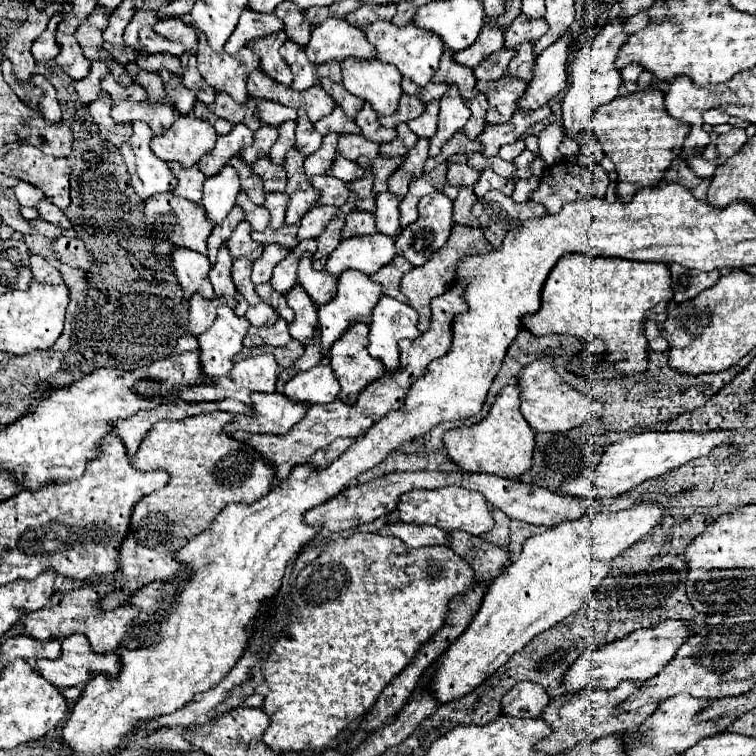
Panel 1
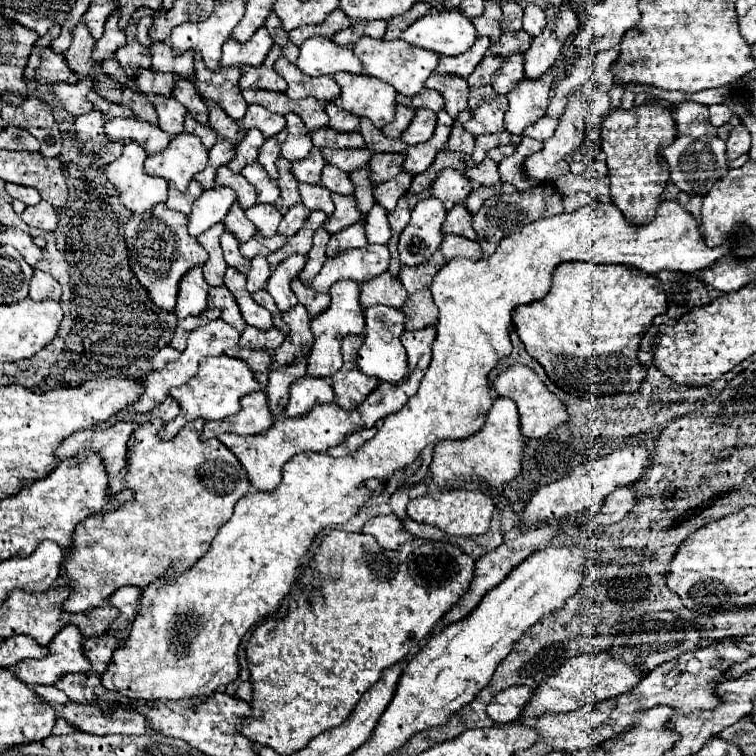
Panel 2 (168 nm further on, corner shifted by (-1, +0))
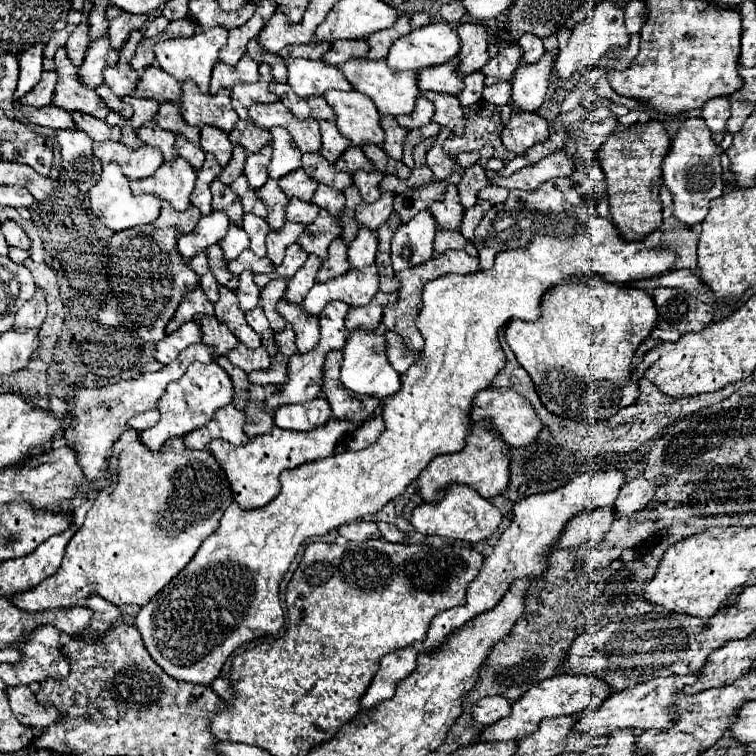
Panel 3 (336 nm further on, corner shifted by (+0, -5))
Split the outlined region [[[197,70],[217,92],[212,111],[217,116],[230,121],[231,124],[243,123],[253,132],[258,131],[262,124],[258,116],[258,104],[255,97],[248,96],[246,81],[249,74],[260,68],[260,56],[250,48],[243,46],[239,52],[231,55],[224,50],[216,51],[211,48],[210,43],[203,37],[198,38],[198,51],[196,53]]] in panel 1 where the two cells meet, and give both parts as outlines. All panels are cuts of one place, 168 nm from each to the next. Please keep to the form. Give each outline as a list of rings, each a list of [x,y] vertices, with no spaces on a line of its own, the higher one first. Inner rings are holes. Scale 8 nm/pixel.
[[[200,36],[196,63],[199,74],[208,85],[242,104],[248,99],[246,81],[252,71],[260,68],[260,56],[249,45],[243,46],[233,55],[224,50],[216,51]]]
[[[218,91],[211,108],[213,113],[222,119],[230,121],[231,124],[243,123],[253,132],[258,131],[262,126],[255,97],[248,96],[246,103],[239,104],[230,95]]]

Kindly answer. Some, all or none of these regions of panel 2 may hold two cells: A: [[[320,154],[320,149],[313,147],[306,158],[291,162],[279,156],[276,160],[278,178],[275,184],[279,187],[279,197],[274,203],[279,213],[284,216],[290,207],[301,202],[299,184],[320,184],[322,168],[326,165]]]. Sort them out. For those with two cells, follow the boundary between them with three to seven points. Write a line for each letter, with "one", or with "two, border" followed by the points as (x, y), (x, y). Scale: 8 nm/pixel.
A: two, border (292, 162), (289, 170), (299, 183)

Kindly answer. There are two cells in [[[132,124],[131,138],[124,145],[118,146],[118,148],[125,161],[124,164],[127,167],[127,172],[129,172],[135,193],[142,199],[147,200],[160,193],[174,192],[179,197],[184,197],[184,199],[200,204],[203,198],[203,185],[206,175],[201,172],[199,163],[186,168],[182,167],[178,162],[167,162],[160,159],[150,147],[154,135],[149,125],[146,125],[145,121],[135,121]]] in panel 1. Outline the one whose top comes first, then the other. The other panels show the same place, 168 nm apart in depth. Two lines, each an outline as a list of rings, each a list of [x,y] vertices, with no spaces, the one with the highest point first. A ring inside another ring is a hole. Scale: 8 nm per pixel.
[[[135,121],[131,138],[118,146],[131,178],[133,190],[147,200],[157,194],[174,192],[178,178],[167,162],[150,147],[153,133],[145,121]]]
[[[170,162],[170,166],[178,178],[174,193],[179,197],[184,197],[184,199],[200,204],[203,198],[203,185],[206,175],[201,172],[199,163],[186,168],[182,167],[178,162]]]

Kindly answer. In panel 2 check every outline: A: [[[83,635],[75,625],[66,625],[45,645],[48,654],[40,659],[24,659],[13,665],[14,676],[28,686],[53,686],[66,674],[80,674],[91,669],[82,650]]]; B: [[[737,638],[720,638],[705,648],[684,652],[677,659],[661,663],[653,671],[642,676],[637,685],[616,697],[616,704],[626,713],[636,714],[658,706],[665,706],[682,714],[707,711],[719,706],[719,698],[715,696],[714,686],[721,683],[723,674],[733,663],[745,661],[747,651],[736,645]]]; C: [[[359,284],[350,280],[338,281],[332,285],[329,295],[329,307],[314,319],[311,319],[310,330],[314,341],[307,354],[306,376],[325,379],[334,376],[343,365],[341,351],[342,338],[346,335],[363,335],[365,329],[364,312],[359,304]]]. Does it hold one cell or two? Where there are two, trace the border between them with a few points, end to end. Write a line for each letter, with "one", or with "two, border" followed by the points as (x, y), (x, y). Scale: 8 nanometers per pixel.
A: one
B: one
C: one

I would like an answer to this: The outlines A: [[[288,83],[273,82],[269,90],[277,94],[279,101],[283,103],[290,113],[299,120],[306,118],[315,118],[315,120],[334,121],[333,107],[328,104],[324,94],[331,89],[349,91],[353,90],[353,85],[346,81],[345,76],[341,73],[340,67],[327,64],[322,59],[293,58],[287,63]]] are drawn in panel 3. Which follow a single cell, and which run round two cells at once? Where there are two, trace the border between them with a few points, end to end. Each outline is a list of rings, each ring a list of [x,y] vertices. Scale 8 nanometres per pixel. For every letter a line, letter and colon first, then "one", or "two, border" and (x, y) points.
A: two, border (288, 82), (290, 87), (300, 97), (323, 95)

